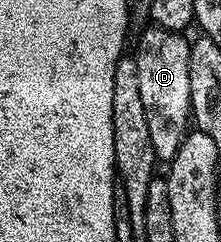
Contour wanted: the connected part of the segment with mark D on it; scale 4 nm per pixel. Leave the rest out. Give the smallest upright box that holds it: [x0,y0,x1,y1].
[137,25,191,163]

